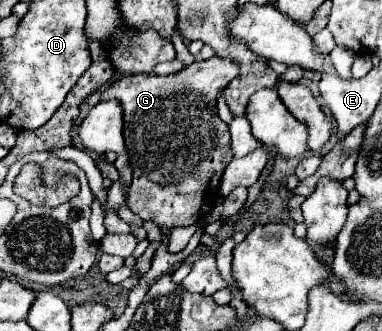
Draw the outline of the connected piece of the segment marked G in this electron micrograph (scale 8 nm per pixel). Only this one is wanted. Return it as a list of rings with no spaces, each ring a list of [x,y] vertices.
[[[214,56],[204,62],[194,62],[170,76],[122,76],[102,92],[102,100],[118,98],[124,108],[126,150],[134,172],[132,184],[128,188],[128,206],[142,220],[154,220],[158,226],[162,226],[162,232],[202,222],[202,218],[206,218],[216,206],[222,172],[232,160],[230,132],[228,126],[218,118],[216,98],[226,88],[226,84],[234,80],[234,76],[238,76],[238,70],[240,66],[234,60]]]

